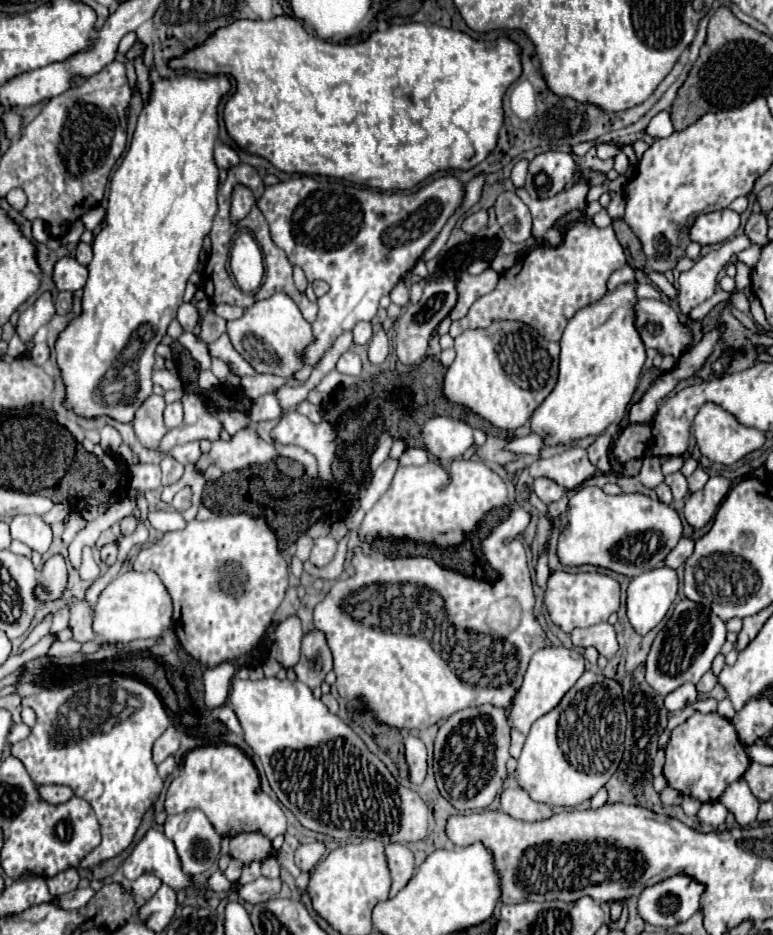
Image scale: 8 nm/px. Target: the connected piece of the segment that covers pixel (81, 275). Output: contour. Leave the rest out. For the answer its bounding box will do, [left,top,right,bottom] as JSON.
[54,258,88,292]

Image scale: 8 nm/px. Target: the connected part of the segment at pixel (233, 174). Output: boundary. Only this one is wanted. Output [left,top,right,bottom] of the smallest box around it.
[224,164,264,198]

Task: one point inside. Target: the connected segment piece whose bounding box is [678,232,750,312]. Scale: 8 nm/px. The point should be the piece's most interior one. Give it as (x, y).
(700, 282)

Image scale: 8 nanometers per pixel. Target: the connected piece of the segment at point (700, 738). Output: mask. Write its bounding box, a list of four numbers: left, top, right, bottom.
[664,712,750,802]

